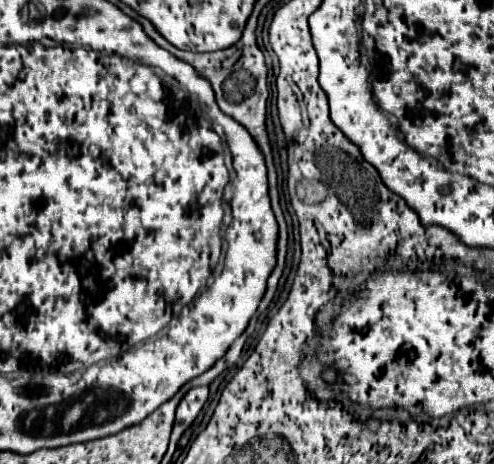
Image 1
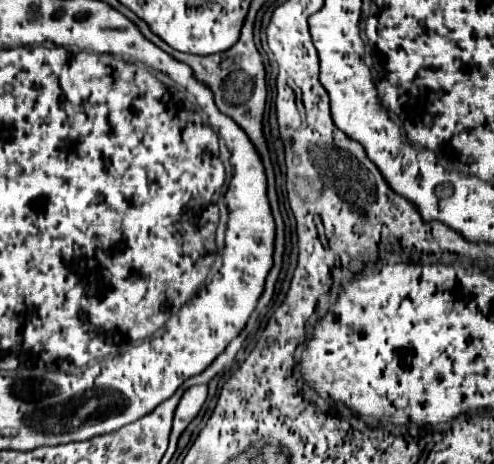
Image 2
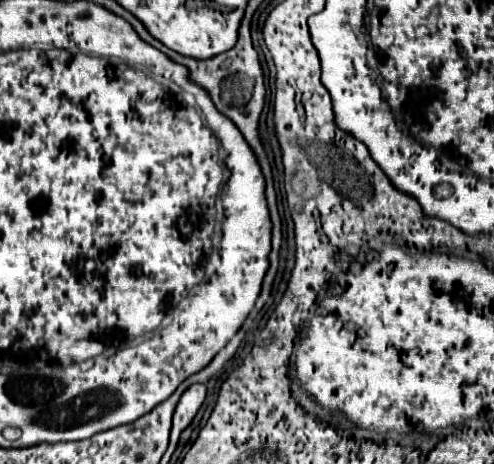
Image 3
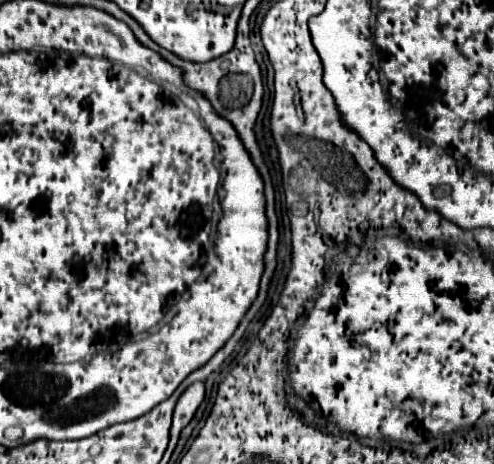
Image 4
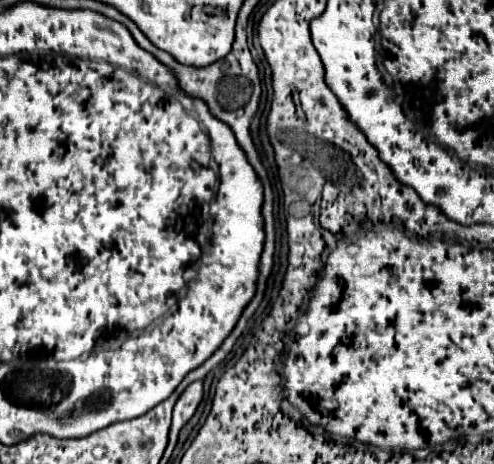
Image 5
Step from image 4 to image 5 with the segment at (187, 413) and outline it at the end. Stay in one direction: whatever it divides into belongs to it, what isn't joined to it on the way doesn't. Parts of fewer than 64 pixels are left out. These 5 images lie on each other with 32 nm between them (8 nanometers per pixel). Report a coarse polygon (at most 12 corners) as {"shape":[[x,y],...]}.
{"shape":[[192,382],[174,406],[170,442],[194,416],[202,402],[202,382]]}

